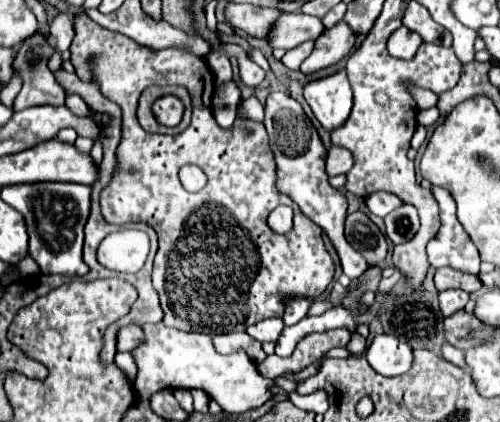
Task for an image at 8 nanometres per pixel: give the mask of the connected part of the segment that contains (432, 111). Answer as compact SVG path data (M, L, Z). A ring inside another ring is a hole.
M428 108L428 110L420 110L418 112L418 124L422 126L432 126L440 116L440 110L438 108Z

